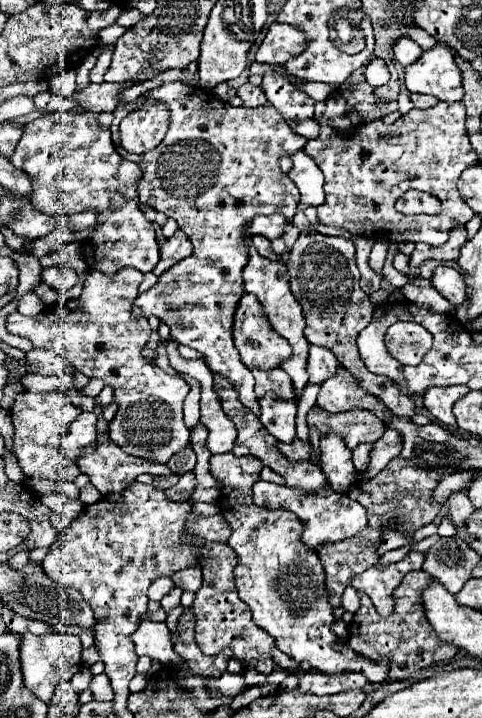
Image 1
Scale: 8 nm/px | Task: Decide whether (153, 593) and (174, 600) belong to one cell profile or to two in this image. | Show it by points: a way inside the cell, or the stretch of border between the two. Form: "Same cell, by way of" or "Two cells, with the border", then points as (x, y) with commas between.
Two cells, with the border (160, 601), (175, 586)

